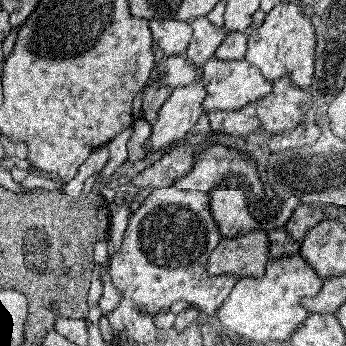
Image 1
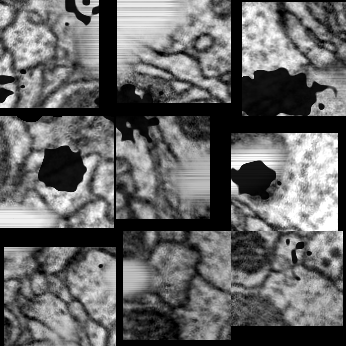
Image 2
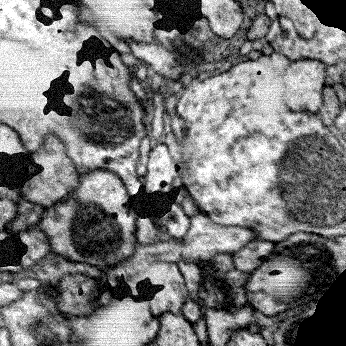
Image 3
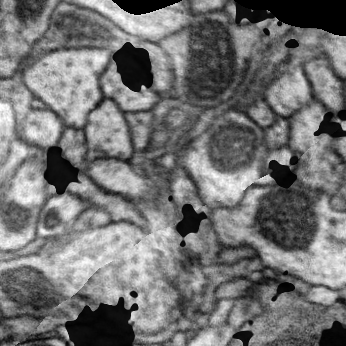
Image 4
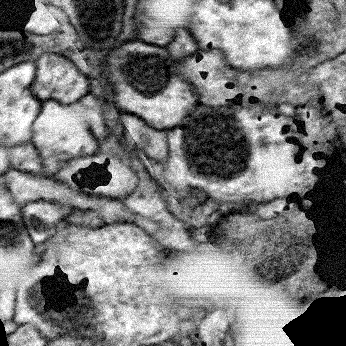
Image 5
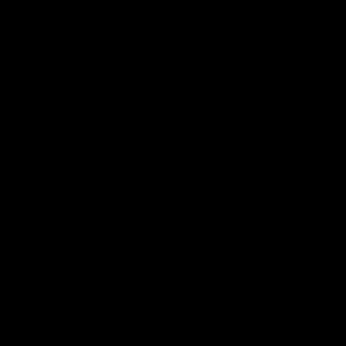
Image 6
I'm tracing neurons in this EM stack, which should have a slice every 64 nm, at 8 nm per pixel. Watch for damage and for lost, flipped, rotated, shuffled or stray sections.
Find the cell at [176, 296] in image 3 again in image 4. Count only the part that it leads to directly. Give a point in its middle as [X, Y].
[108, 133]

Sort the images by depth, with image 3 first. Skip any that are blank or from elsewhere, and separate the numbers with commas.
3, 2, 1, 5, 4

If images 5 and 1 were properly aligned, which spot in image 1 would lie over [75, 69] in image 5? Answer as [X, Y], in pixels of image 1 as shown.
[285, 126]

